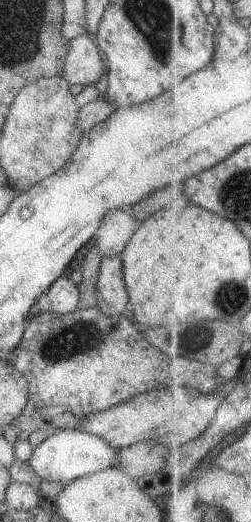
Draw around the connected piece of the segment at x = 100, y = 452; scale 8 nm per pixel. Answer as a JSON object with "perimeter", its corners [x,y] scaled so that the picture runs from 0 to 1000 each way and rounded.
{"perimeter":[[[239,824],[139,852],[104,887],[127,895],[127,902],[163,921],[271,925],[430,895],[454,897],[470,887],[466,864],[382,833],[351,833],[311,824]]]}

